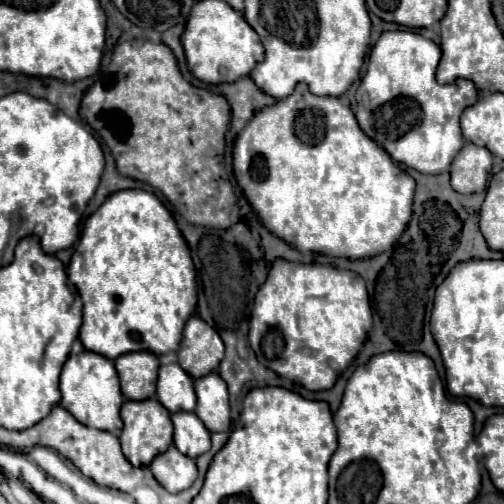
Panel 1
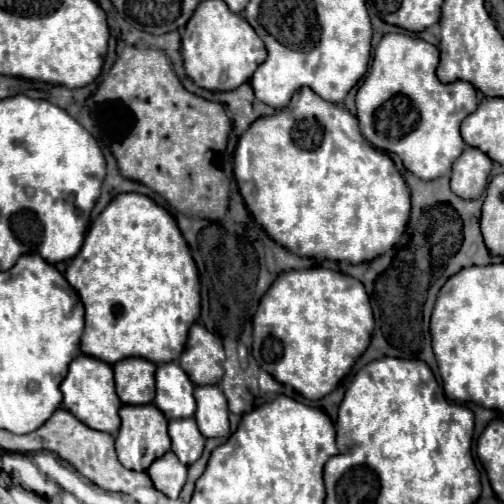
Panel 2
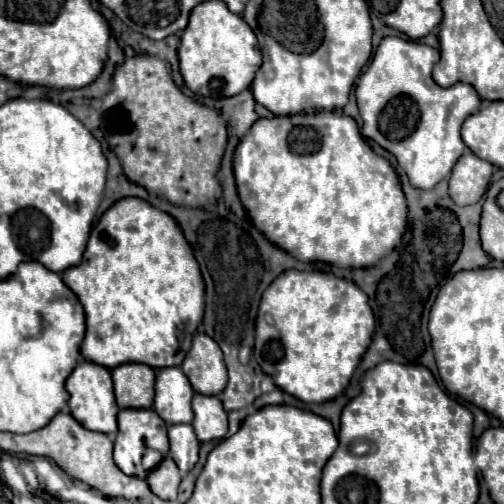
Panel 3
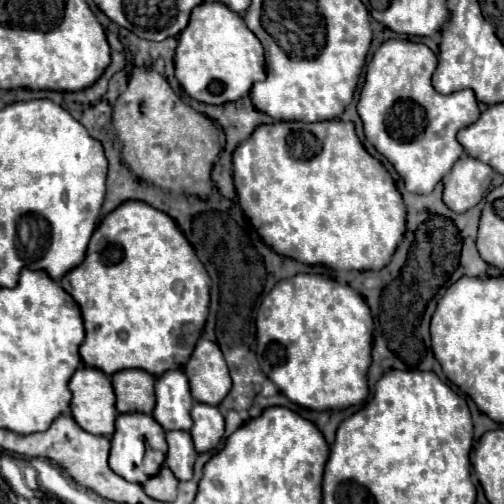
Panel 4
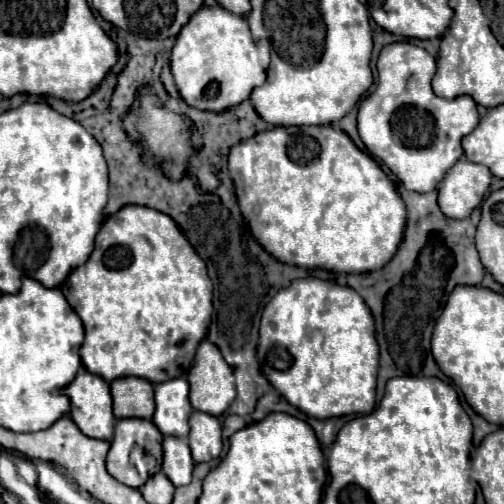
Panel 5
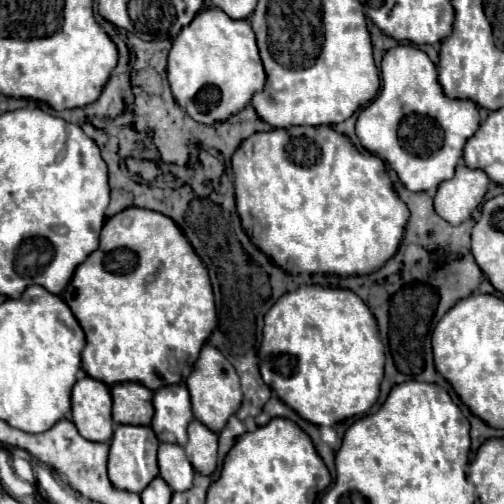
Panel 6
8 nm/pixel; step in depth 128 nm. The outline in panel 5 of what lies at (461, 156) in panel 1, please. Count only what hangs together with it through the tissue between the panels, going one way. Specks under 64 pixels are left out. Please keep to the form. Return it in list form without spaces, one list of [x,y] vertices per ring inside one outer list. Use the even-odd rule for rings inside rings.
[[[460,158],[438,190],[438,206],[444,216],[454,220],[468,218],[470,212],[484,200],[490,180],[492,174],[486,166]]]

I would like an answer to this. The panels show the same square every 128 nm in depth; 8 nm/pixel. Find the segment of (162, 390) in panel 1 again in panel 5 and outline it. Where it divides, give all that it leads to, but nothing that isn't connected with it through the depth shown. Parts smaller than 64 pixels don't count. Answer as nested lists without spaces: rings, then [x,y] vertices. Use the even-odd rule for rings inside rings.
[[[176,378],[154,386],[156,412],[152,422],[160,428],[162,436],[188,436],[188,418],[192,414],[188,390],[190,386],[186,378]]]

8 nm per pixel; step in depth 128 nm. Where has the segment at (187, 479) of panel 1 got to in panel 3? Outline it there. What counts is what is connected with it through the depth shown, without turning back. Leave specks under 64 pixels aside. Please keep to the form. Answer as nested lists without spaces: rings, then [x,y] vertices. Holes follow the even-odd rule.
[[[168,456],[158,464],[158,468],[152,470],[152,472],[148,474],[148,478],[146,478],[150,490],[152,490],[158,498],[162,498],[162,500],[176,500],[180,480],[182,480],[180,470],[176,468],[174,460],[168,458]]]

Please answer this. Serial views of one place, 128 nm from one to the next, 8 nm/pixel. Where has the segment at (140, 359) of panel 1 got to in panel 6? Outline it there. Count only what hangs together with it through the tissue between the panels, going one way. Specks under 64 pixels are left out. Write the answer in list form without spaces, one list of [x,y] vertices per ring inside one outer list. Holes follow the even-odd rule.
[[[136,382],[114,384],[112,394],[112,418],[118,424],[144,424],[150,426],[154,416],[152,408],[152,390]]]

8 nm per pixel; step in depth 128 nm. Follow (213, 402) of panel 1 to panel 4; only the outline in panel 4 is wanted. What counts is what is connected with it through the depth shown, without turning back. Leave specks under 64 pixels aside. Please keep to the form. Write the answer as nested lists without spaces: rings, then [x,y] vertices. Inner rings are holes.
[[[196,402],[192,408],[194,426],[190,430],[196,452],[214,450],[224,436],[224,418],[216,406]]]

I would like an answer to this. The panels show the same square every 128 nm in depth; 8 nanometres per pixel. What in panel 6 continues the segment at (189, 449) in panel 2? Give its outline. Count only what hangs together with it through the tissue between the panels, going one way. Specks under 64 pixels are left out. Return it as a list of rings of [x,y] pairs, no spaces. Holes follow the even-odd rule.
[[[160,444],[160,448],[158,448],[158,468],[160,468],[160,478],[174,492],[184,492],[184,490],[192,488],[194,468],[188,462],[182,446]]]

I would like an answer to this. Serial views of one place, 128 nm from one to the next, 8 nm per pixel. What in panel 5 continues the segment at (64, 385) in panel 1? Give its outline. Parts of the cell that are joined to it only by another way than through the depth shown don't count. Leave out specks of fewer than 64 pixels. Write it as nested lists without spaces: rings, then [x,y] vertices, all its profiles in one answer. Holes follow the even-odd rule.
[[[82,370],[66,388],[70,396],[70,416],[82,434],[98,440],[110,440],[114,432],[112,396],[104,378]]]

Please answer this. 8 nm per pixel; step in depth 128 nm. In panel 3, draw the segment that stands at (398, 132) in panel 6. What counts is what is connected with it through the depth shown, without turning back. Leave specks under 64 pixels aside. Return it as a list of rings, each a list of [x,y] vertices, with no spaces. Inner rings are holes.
[[[388,36],[380,42],[372,62],[368,64],[366,72],[358,78],[356,84],[356,100],[364,122],[362,134],[374,140],[376,144],[380,144],[390,154],[394,154],[398,166],[410,178],[410,184],[414,188],[424,188],[424,190],[432,190],[440,180],[450,176],[452,166],[466,148],[460,138],[460,126],[470,114],[476,114],[480,108],[480,98],[470,84],[454,84],[450,88],[440,88],[432,80],[432,64],[436,64],[438,60],[440,54],[432,46],[398,36]]]

